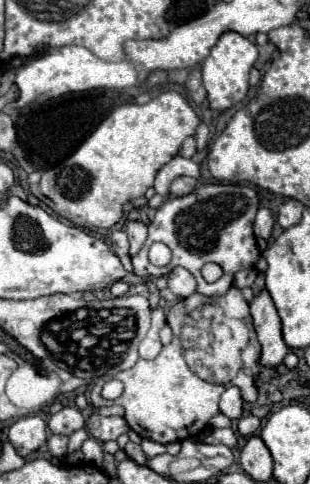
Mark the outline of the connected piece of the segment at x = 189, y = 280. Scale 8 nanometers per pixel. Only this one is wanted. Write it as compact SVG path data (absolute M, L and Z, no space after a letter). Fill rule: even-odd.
M175 267L171 273L169 273L169 289L173 295L185 299L189 295L195 293L197 289L197 283L195 283L195 277L183 269L183 267Z

